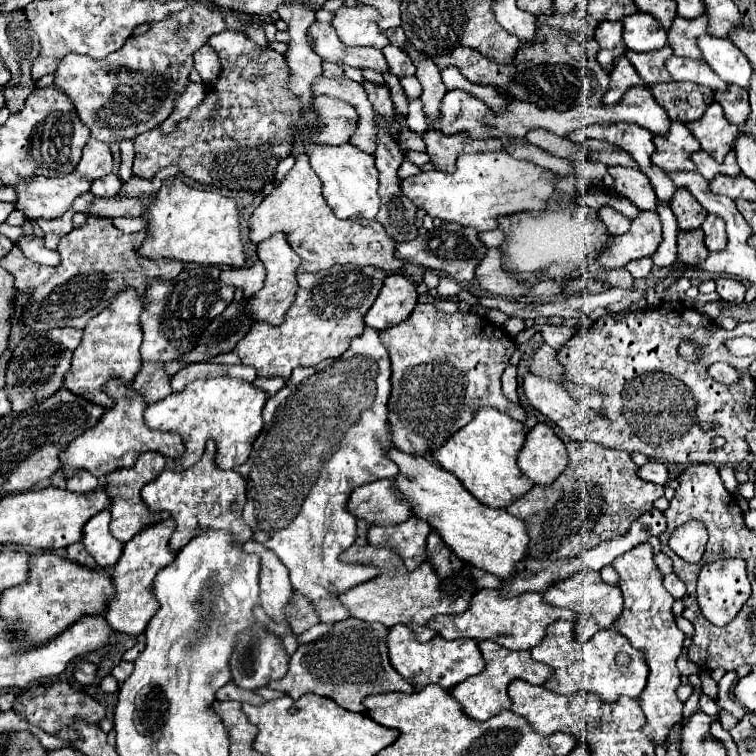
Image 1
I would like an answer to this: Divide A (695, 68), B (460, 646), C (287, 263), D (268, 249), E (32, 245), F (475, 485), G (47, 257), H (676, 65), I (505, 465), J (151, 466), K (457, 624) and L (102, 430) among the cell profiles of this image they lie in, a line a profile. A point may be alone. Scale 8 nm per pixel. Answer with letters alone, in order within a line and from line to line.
A H
B
C D
E G
F I
J
K
L

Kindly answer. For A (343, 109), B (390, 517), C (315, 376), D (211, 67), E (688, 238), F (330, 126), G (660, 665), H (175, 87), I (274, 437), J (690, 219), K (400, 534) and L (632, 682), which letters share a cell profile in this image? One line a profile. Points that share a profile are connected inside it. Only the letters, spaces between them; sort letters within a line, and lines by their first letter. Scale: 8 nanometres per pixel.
A F
B
C I
D
E
G
H
J
K
L

